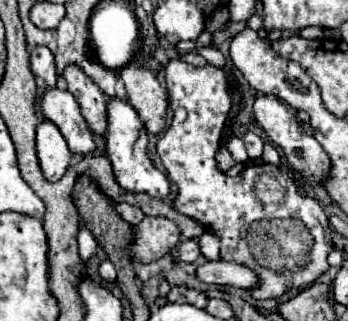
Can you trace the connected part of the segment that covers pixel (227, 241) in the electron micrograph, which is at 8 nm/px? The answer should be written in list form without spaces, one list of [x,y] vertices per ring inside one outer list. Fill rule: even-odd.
[[[170,60],[166,66],[166,90],[168,90],[168,106],[174,112],[172,124],[166,132],[160,134],[160,140],[156,144],[156,150],[162,158],[162,164],[168,172],[168,178],[178,184],[178,196],[174,200],[174,206],[180,214],[190,216],[192,220],[200,222],[206,230],[214,232],[220,238],[220,258],[242,262],[252,268],[257,274],[262,274],[262,286],[258,290],[252,290],[252,296],[258,300],[282,296],[282,292],[292,284],[294,272],[274,272],[262,268],[254,256],[250,254],[250,248],[246,246],[246,230],[250,228],[250,222],[266,218],[297,218],[306,224],[314,238],[314,246],[308,252],[308,274],[310,282],[314,282],[322,272],[328,270],[326,256],[332,250],[332,230],[328,224],[328,218],[322,210],[322,206],[308,196],[300,196],[294,182],[290,180],[290,190],[286,190],[286,198],[280,204],[262,204],[256,194],[256,178],[268,174],[272,178],[288,178],[282,174],[280,168],[270,164],[260,166],[248,166],[238,176],[224,174],[214,156],[220,148],[222,130],[228,118],[228,112],[232,108],[232,96],[230,96],[230,82],[228,82],[228,70],[218,68],[214,64],[206,64],[204,68],[190,66],[180,60]]]

